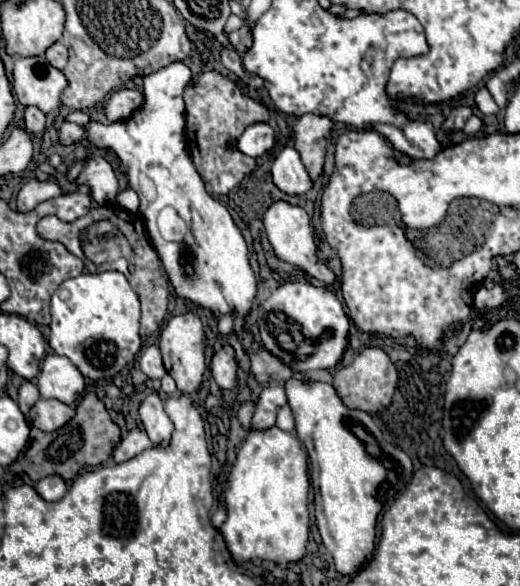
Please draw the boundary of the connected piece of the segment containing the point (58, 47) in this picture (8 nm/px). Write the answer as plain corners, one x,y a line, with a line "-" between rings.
55,42
55,44
47,50
47,60
49,60
51,66
55,66
57,70
63,70
63,68
65,68
67,58
69,58
67,48
65,48
65,44
61,44
61,42

